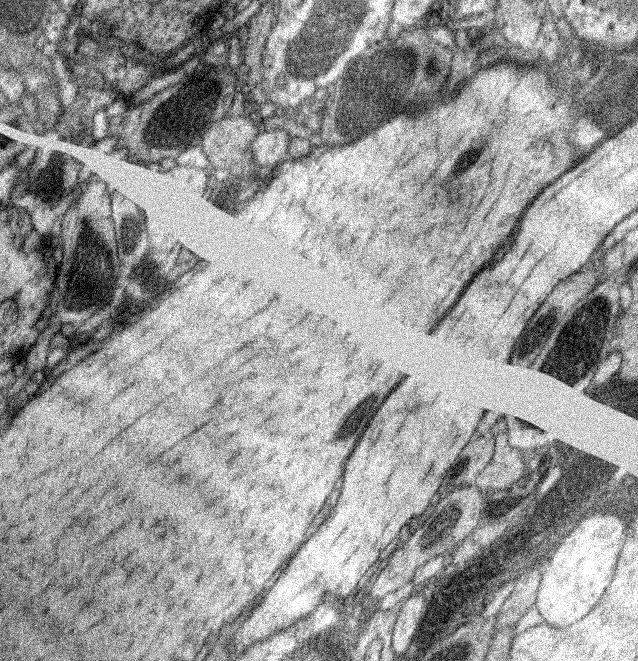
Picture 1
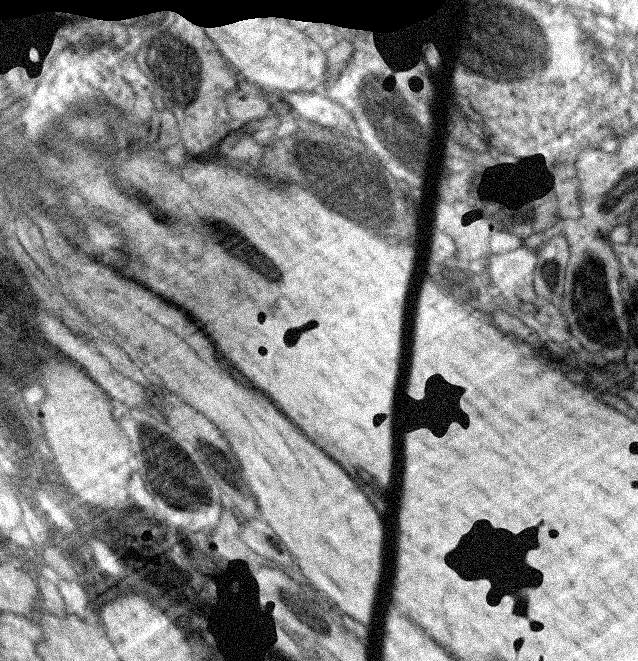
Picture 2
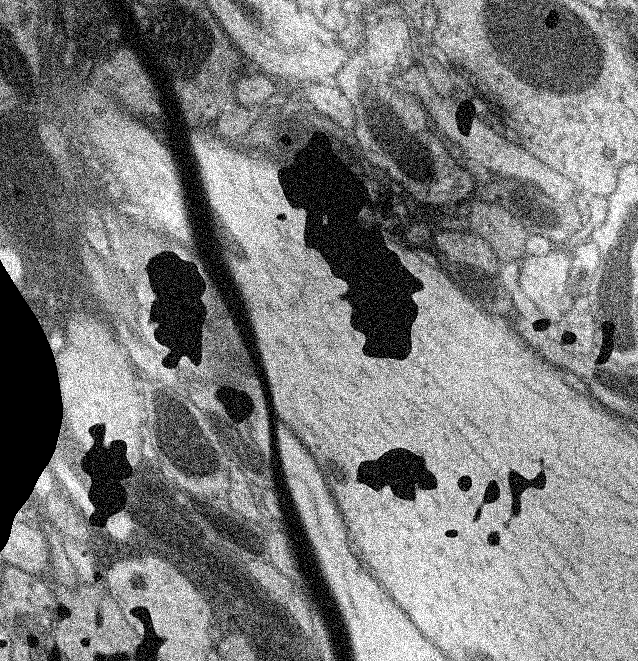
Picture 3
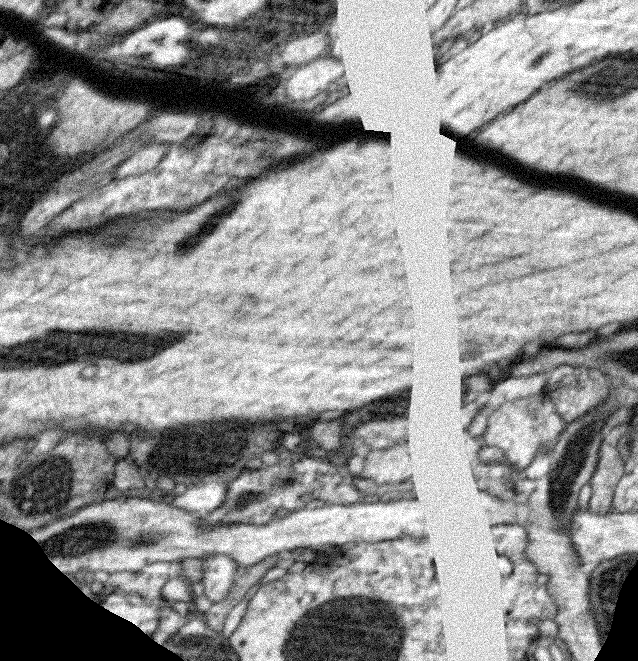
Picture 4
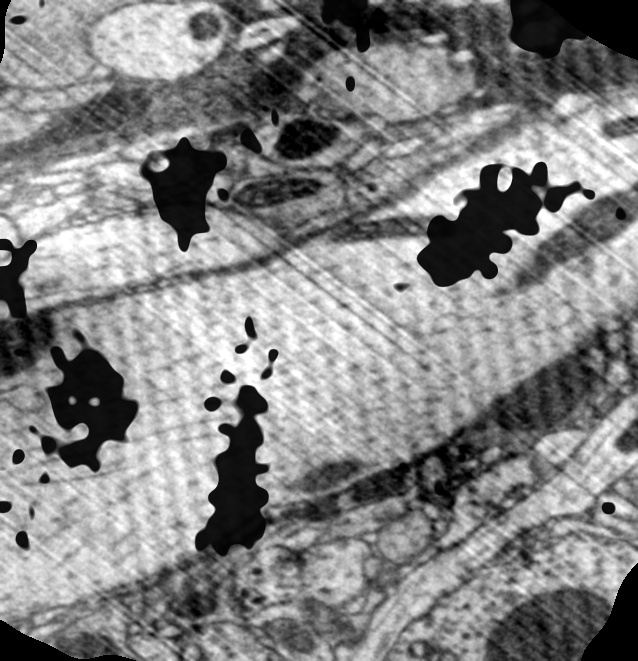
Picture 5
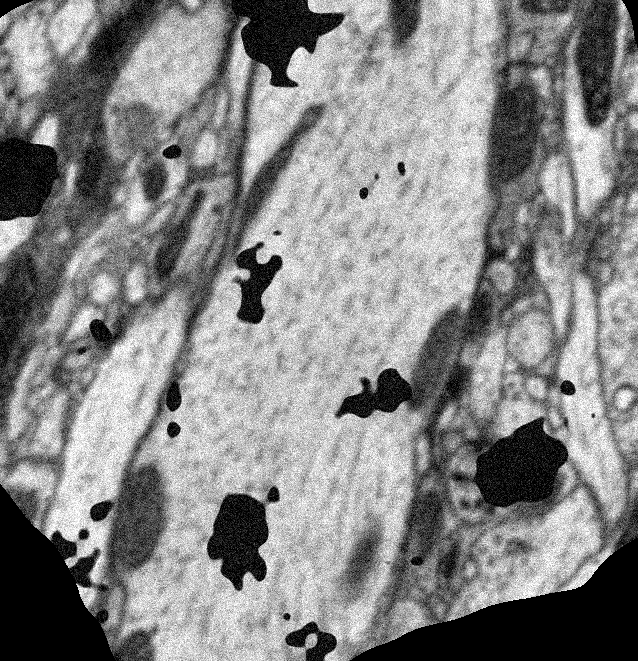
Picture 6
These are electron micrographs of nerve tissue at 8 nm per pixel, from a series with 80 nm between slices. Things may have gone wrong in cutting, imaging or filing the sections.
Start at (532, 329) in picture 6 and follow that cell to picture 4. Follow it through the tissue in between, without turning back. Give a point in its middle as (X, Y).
(392, 466)

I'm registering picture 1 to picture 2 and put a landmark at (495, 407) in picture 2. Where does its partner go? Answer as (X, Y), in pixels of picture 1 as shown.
(193, 354)

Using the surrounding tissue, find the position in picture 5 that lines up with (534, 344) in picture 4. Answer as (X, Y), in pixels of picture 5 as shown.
(273, 513)

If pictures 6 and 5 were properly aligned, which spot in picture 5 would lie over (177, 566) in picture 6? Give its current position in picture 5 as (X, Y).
(5, 406)

